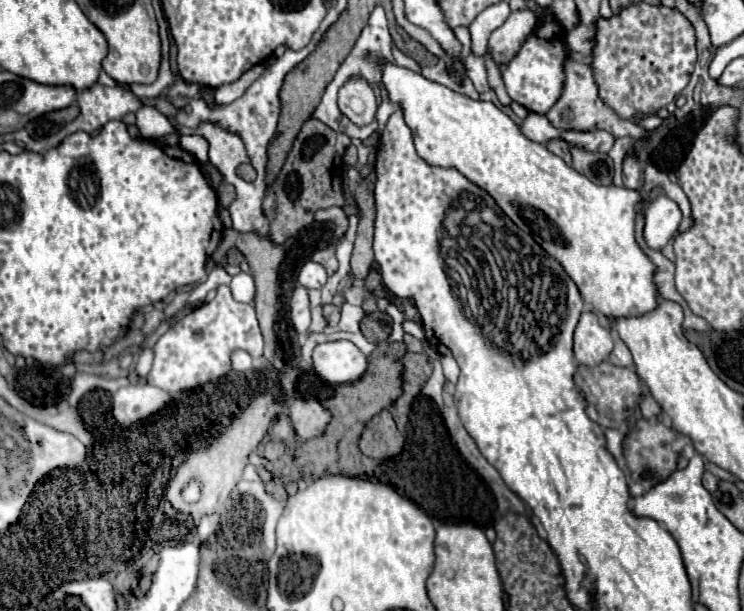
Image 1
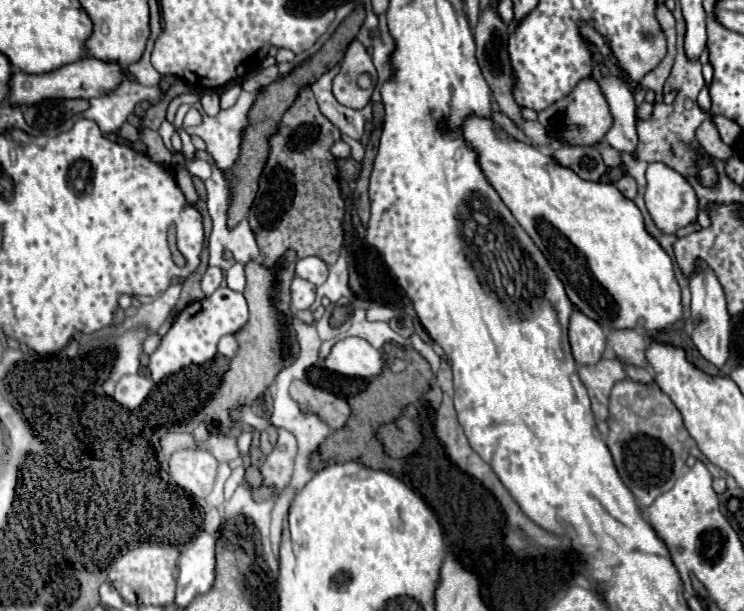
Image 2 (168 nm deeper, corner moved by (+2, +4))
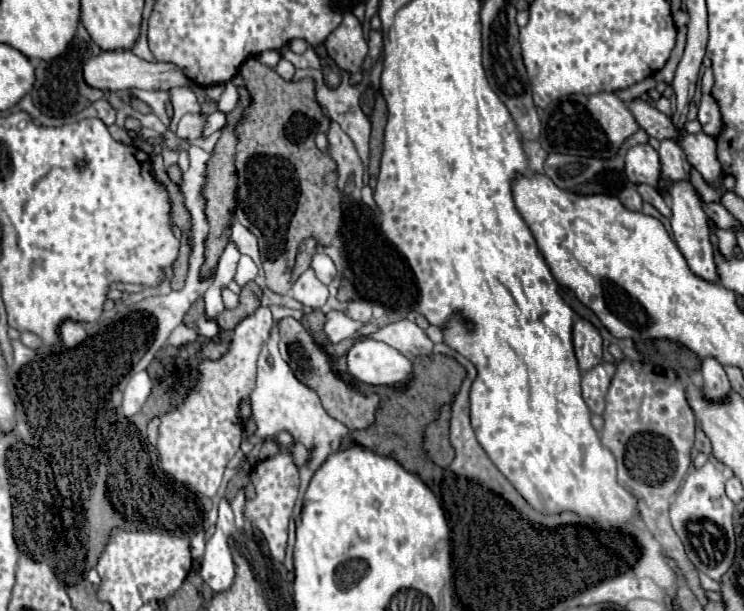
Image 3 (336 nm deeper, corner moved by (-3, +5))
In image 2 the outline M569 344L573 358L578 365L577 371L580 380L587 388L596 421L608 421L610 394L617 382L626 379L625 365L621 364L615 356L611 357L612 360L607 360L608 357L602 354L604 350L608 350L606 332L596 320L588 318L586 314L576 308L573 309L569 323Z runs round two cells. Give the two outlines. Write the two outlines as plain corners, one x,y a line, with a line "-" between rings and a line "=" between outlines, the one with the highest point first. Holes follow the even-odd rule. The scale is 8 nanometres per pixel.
573,309
569,323
569,344
576,365
594,365
605,357
607,335
603,328
592,318
=
617,357
600,359
597,364
578,366
580,380
586,386
596,421
608,421
609,401
612,388
617,382
626,379
625,365

